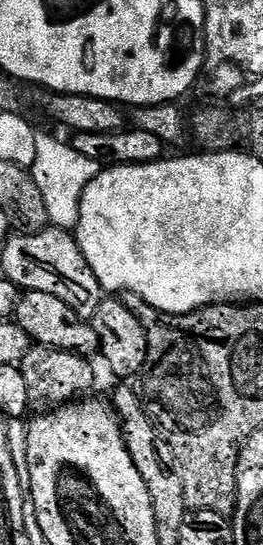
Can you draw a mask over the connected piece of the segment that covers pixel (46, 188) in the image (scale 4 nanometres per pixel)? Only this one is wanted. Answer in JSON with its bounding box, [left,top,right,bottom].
[32,134,100,232]

